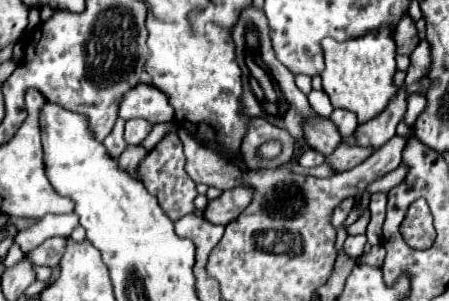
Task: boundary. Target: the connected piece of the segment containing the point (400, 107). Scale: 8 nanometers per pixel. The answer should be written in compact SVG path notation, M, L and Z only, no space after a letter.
M406 87L398 89L396 99L392 99L392 103L388 103L388 107L380 115L376 115L376 119L370 119L368 123L362 123L356 129L356 145L380 149L390 137L394 137L396 125L404 119L408 107L406 99L408 99Z

